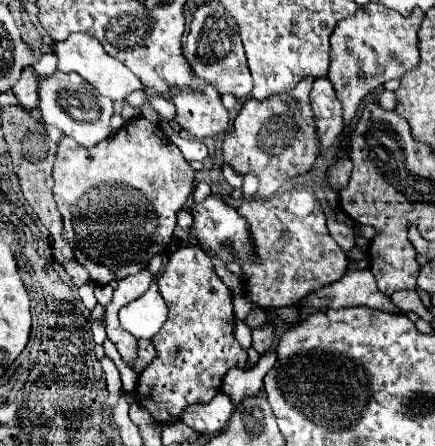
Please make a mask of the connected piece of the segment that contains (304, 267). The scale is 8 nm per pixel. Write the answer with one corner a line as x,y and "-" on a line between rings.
283,195
283,201
263,201
263,199
251,199
251,201
243,201
239,205
239,213
243,217
247,217
249,221
249,229
259,253
259,263
251,265
251,263
241,263
245,275
247,275
247,295
261,305
263,309
269,307
289,307
293,303
297,303
301,297
305,297
311,291
317,291
323,285
329,285
337,279
341,279
347,273
347,255
343,253
343,249
333,241
333,237
327,231
325,225
325,213
323,209
317,205
317,217
297,217
293,213
287,211
287,195

